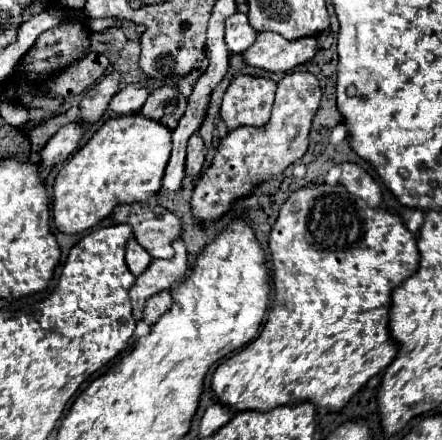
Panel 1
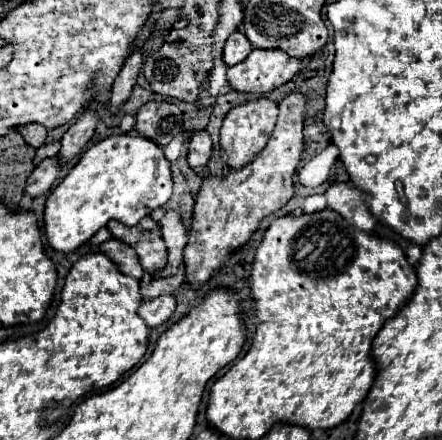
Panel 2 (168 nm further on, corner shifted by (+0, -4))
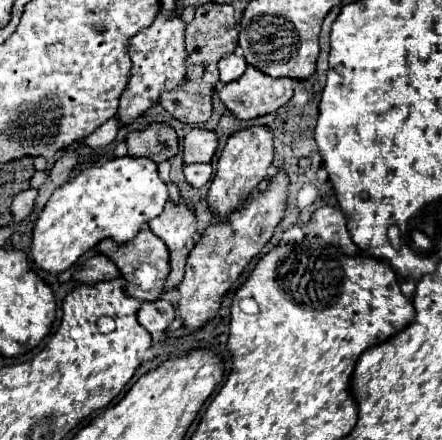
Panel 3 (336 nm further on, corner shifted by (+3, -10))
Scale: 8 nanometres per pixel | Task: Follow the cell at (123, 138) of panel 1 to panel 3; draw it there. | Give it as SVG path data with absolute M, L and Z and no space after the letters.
M110 158L80 170L68 184L56 188L40 212L32 232L32 256L38 268L60 274L100 240L112 238L122 244L132 240L142 224L164 210L168 186L158 176L156 162L148 158Z

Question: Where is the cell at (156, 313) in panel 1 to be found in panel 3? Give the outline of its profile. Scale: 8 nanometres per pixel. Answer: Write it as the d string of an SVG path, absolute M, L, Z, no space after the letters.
M154 300L154 302L142 302L140 310L138 310L138 322L150 332L150 334L156 334L156 332L164 332L172 320L176 316L176 310L170 302L166 300Z

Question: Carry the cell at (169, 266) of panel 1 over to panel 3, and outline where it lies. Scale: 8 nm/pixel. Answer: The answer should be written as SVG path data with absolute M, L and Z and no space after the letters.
M168 202L164 212L148 222L150 230L164 240L170 254L171 271L165 280L164 292L176 288L184 276L184 262L194 246L196 218L190 204Z

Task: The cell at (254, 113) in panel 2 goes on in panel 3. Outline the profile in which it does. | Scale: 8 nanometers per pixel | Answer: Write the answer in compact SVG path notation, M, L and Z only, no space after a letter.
M268 126L242 128L236 134L232 134L222 150L216 176L208 190L208 204L212 212L222 218L228 216L234 208L238 208L250 196L250 192L254 192L256 184L266 178L272 160L274 160L274 134Z

